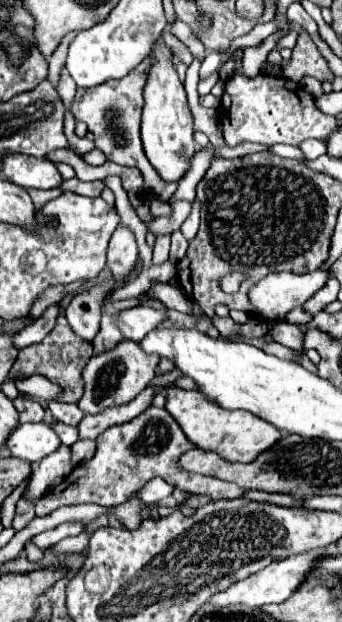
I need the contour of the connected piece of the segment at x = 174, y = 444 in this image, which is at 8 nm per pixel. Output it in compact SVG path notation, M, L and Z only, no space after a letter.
M148 407L136 419L108 427L102 435L98 435L98 447L90 461L78 465L60 485L56 485L50 493L46 493L36 503L36 517L46 517L58 507L66 505L82 505L96 503L104 507L116 507L130 499L130 495L138 493L152 477L162 477L172 487L186 489L194 495L208 495L210 499L236 499L248 493L234 483L226 483L216 477L206 477L198 473L188 473L178 465L178 457L192 449L194 445L184 437L182 429L176 425L174 417L164 407Z

